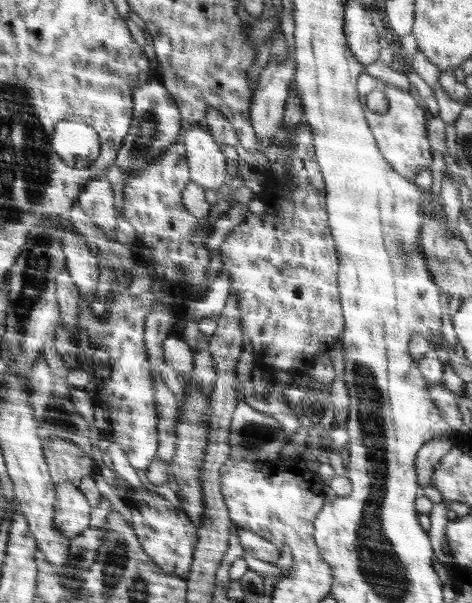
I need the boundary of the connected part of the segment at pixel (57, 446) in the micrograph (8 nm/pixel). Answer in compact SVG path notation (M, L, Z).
M50 437L42 440L51 479L58 483L78 484L92 472L92 459L74 442Z

